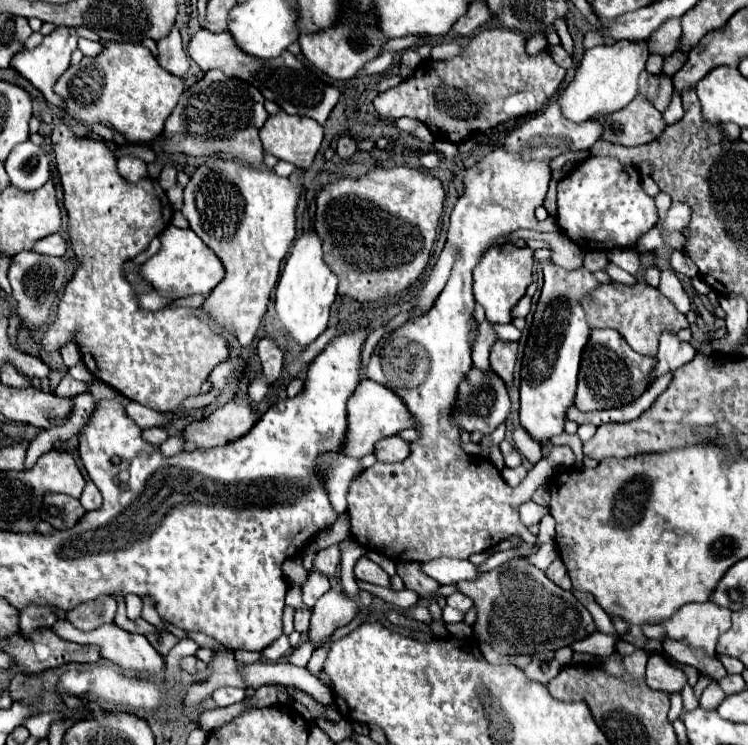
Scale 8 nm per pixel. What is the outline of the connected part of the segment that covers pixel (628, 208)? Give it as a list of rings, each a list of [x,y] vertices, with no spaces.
[[[589,157],[573,173],[563,177],[557,185],[557,223],[561,231],[583,249],[613,249],[633,247],[635,241],[645,235],[657,223],[657,209],[653,197],[649,197],[641,185],[639,175],[629,173],[625,165],[611,157]]]

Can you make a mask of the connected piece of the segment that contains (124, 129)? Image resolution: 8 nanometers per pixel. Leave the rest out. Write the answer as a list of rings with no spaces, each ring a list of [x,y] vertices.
[[[109,43],[101,55],[83,57],[83,61],[77,67],[69,67],[55,83],[53,91],[65,101],[67,115],[73,117],[77,123],[103,123],[107,127],[113,127],[129,141],[151,141],[161,135],[167,117],[171,115],[173,107],[177,105],[183,93],[183,81],[165,71],[147,47],[135,43]]]

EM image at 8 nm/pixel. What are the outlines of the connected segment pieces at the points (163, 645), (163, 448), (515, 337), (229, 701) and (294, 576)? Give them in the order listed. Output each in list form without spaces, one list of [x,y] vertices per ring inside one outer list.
[[[121,601],[119,603],[119,609],[117,609],[117,615],[115,615],[115,625],[121,627],[123,631],[129,631],[129,633],[141,633],[147,637],[147,641],[165,657],[169,653],[169,649],[179,641],[173,633],[169,631],[159,631],[155,629],[151,623],[147,623],[145,619],[137,619],[137,621],[129,621],[127,615],[125,615],[125,603]]]
[[[169,437],[165,443],[159,445],[159,451],[165,457],[171,457],[171,455],[179,453],[181,451],[181,437]]]
[[[495,323],[493,331],[499,339],[505,339],[505,341],[519,341],[521,337],[521,331],[513,323]]]
[[[223,687],[223,689],[213,691],[211,699],[213,699],[219,707],[227,707],[227,705],[233,705],[233,703],[243,701],[243,699],[245,699],[245,691],[243,691],[243,689],[235,689],[235,687]]]
[[[299,557],[287,559],[287,561],[281,565],[281,569],[283,569],[283,575],[287,577],[289,583],[297,583],[297,585],[299,585],[299,583],[303,583],[303,581],[307,579],[307,571],[303,569]]]

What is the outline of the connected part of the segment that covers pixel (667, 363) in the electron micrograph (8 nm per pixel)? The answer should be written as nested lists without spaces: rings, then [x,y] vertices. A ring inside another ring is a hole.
[[[661,335],[659,343],[659,353],[657,353],[657,363],[649,375],[649,383],[653,383],[657,377],[675,371],[683,363],[689,363],[695,357],[695,349],[691,343],[681,343],[677,335]]]

